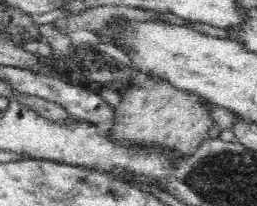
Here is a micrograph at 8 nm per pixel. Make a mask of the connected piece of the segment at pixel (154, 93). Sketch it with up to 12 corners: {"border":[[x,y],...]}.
{"border":[[157,74],[121,91],[120,141],[192,154],[216,105]]}

